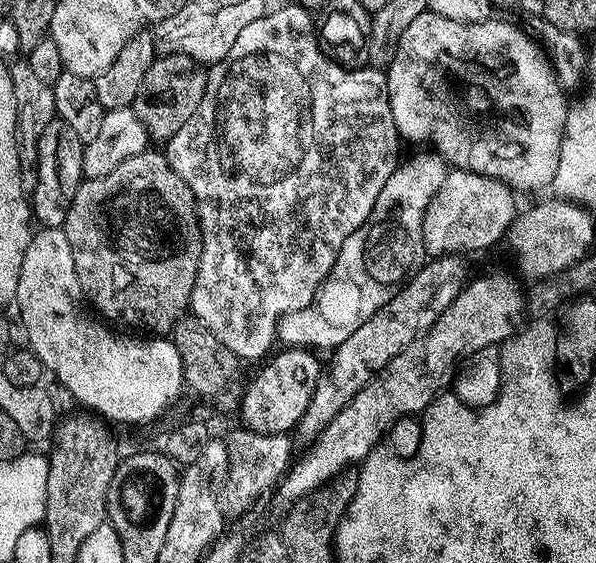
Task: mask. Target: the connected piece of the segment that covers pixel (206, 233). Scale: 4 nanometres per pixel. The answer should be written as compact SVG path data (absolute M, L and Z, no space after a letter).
M270 17L257 19L252 21L252 25L248 25L248 29L244 29L244 33L240 33L240 37L236 37L236 45L232 45L232 49L228 49L226 56L220 60L219 63L213 64L209 68L206 75L206 87L202 95L199 97L198 104L188 121L184 121L184 125L180 125L180 129L176 129L176 133L170 139L169 143L165 144L164 154L170 168L182 178L183 185L186 186L187 192L191 196L195 195L198 198L198 223L202 226L202 252L198 255L198 263L196 259L196 274L194 277L194 286L189 288L188 295L190 295L190 307L194 310L194 315L199 319L197 322L203 328L207 327L220 342L223 343L223 348L226 351L232 351L243 360L255 359L259 360L262 357L262 343L238 343L238 335L242 335L242 323L230 323L230 319L234 319L234 315L230 315L230 311L234 311L234 303L238 303L238 299L246 299L246 295L254 295L254 291L258 291L258 287L266 287L266 283L270 283L270 279L278 279L278 275L318 275L318 271L322 271L322 267L326 267L326 259L330 259L330 247L340 247L338 239L347 239L356 230L359 230L363 225L365 219L369 220L373 216L378 207L378 198L380 197L380 189L384 189L384 185L392 177L395 167L399 166L400 158L398 159L398 143L400 144L400 136L394 118L392 117L392 105L390 104L390 97L386 89L386 77L381 70L378 69L350 69L345 73L338 73L342 75L333 75L331 70L332 64L326 55L322 52L318 45L317 38L313 34L310 35L285 35L282 32L282 27L278 23L273 23Z

